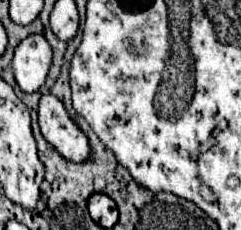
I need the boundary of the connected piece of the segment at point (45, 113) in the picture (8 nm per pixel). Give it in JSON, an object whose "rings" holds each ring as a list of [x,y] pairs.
{"rings":[[[42,95],[38,107],[38,121],[44,139],[54,149],[74,163],[84,163],[92,157],[86,133],[70,119],[64,103],[54,95]]]}

